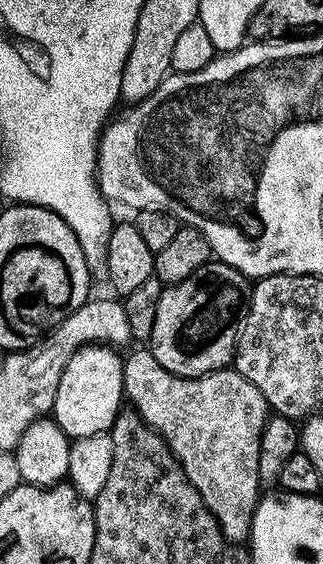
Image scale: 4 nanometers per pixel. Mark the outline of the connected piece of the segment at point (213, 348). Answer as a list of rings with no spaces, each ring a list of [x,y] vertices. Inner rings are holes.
[[[210,261],[202,265],[187,281],[170,283],[155,305],[155,326],[151,328],[151,337],[147,341],[147,350],[167,369],[184,379],[198,379],[200,375],[209,375],[212,371],[226,370],[234,362],[237,354],[237,337],[241,333],[241,324],[245,312],[249,309],[251,280],[239,269],[220,261]]]

